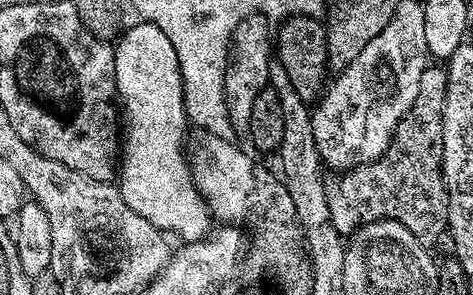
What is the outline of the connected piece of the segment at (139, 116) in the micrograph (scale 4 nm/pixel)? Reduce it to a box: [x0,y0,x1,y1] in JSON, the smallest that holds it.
[114,21,214,243]

